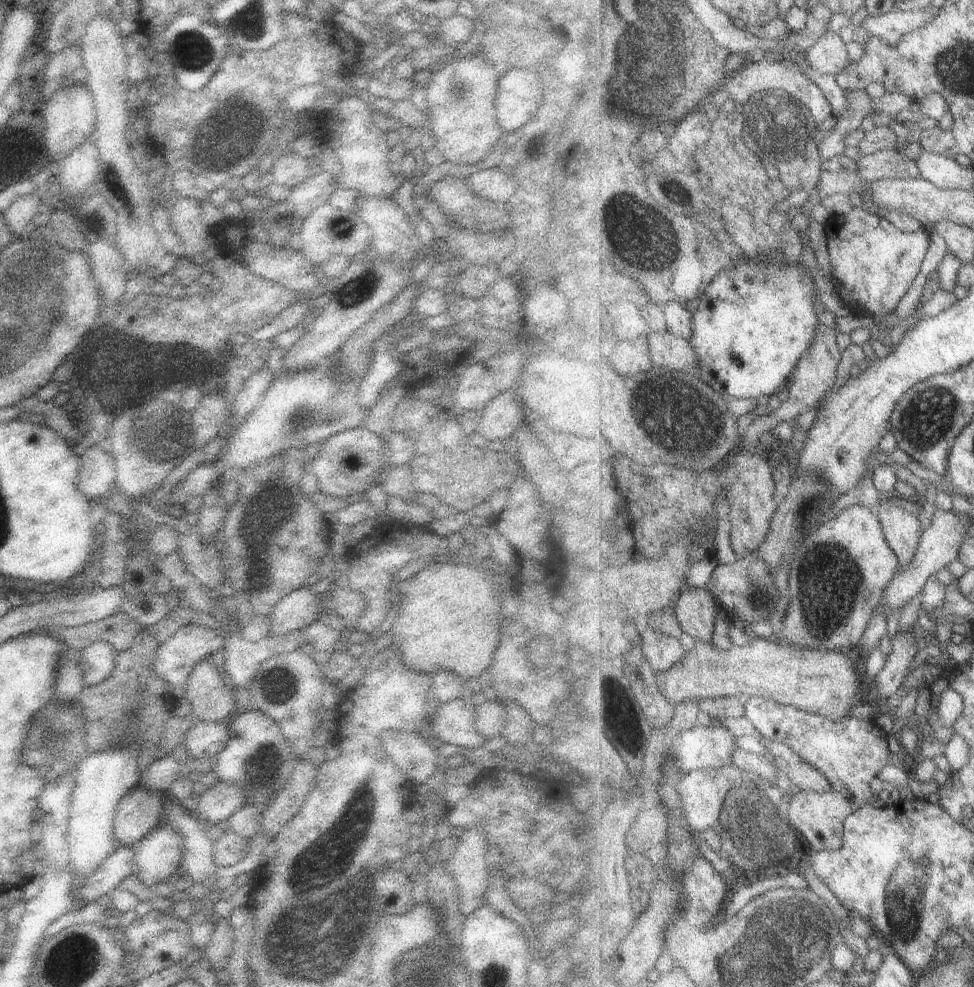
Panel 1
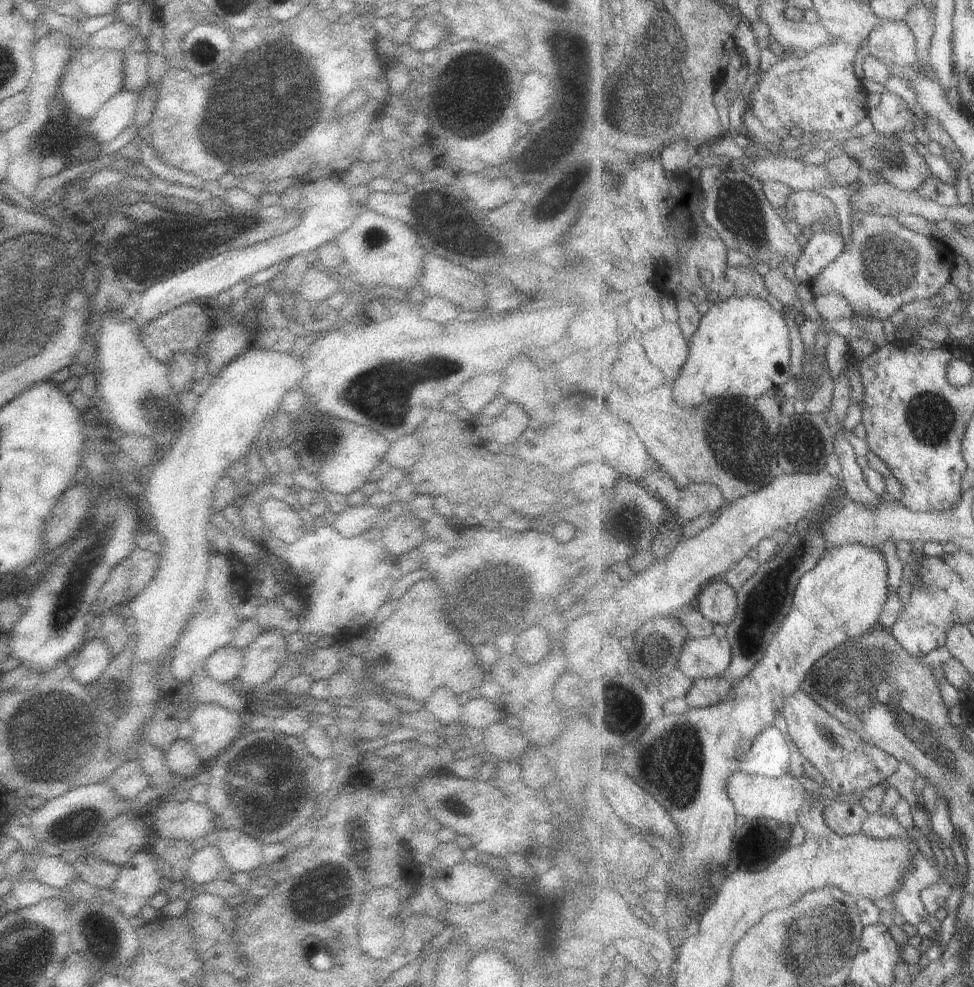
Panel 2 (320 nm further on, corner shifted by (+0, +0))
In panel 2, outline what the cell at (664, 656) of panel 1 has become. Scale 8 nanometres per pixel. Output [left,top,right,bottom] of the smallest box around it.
[677,637,734,681]

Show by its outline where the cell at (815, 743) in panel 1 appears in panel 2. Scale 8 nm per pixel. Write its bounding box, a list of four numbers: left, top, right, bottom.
[783,691,900,796]

